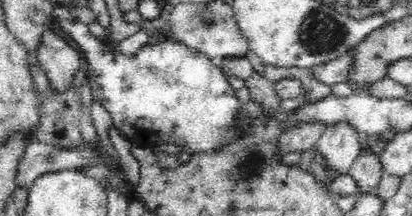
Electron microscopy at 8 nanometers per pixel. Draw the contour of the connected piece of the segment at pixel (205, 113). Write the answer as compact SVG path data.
M59 19L59 24L85 52L88 63L85 70L94 101L110 113L114 128L119 129L119 132L132 144L151 150L160 144L173 144L175 148L179 148L178 154L182 154L186 160L201 154L202 156L219 154L235 140L253 134L257 117L245 114L247 106L239 98L239 93L231 86L219 63L207 55L170 40L157 44L147 42L133 54L128 54L122 52L117 45L112 45L102 33L91 31L88 24L62 19Z

